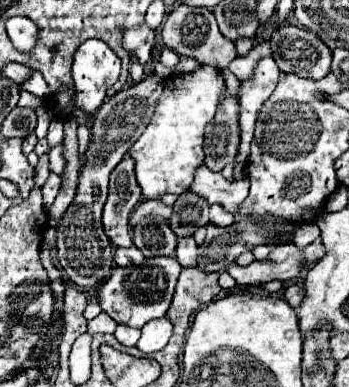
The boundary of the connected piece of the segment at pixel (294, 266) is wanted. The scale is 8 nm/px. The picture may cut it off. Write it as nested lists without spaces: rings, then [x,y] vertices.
[[[320,239],[310,243],[304,249],[304,253],[296,245],[284,243],[284,245],[274,245],[268,259],[254,261],[248,267],[240,267],[234,263],[228,267],[228,273],[236,279],[236,285],[240,287],[262,285],[274,279],[290,281],[300,275],[302,267],[316,263],[320,257],[324,257],[324,245]]]

